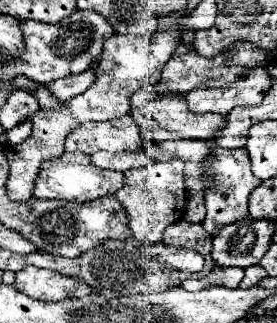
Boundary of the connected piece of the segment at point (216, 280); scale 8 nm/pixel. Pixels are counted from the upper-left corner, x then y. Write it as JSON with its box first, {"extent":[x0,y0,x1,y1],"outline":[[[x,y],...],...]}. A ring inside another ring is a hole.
{"extent":[183,268,243,290],"outline":[[[215,268],[207,278],[203,280],[185,280],[183,288],[185,290],[201,290],[211,284],[221,284],[227,288],[237,288],[239,282],[243,280],[243,270],[241,268]]]}

